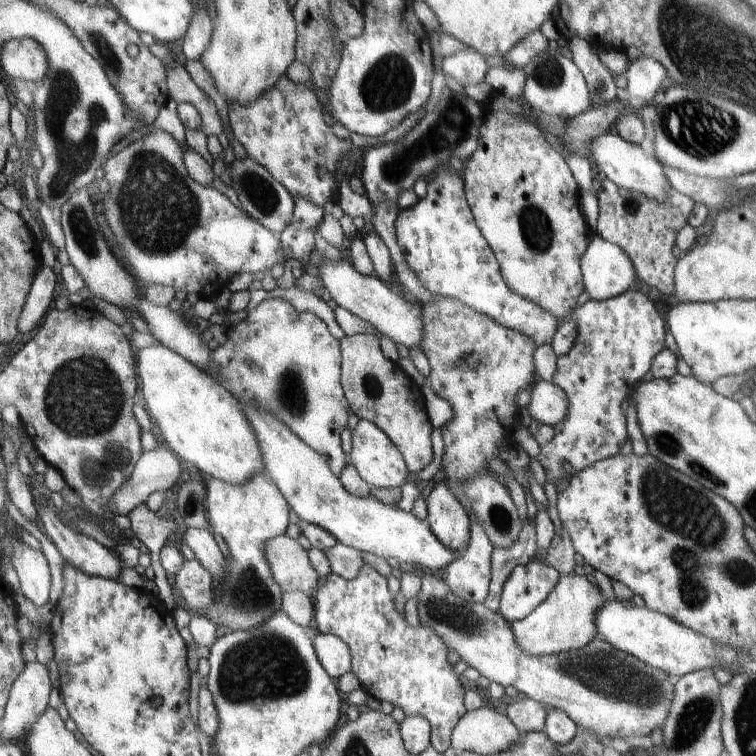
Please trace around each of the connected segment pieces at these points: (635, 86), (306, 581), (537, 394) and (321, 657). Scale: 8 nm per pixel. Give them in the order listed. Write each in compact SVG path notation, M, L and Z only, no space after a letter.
M638 58L630 61L626 70L626 90L630 97L639 98L651 104L655 94L666 80L666 70L652 58Z
M286 533L266 540L264 544L266 562L272 578L282 592L300 591L312 600L318 590L318 574L308 558L307 545Z
M536 379L530 388L529 410L531 418L551 427L560 424L568 414L566 393L556 384Z
M319 633L312 634L311 641L320 664L330 678L340 678L351 671L352 654L344 640L328 633Z

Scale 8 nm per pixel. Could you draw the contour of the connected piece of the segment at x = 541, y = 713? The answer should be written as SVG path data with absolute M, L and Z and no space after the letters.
M530 698L518 699L507 706L506 716L521 733L540 732L546 724L546 714L549 708Z

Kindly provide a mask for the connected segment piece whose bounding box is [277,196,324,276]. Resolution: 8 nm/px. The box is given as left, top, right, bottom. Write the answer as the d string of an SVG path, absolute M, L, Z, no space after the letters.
M294 196L294 218L292 222L278 235L280 244L290 252L291 258L300 262L304 272L312 276L320 276L320 270L313 263L312 254L315 252L314 234L321 223L324 208L316 206L308 198Z

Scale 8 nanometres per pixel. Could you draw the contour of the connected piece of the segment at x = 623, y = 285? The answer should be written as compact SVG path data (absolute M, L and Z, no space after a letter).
M596 233L581 260L581 271L585 290L598 301L624 294L639 280L628 254Z

